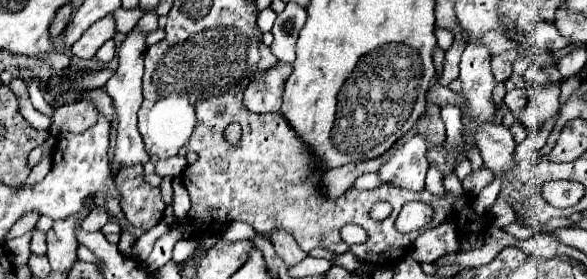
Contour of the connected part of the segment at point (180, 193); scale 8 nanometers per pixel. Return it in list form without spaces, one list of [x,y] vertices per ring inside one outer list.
[[[173,178],[173,190],[175,190],[175,194],[173,194],[173,212],[183,220],[189,214],[191,204],[189,204],[189,194],[187,194],[181,178]]]

